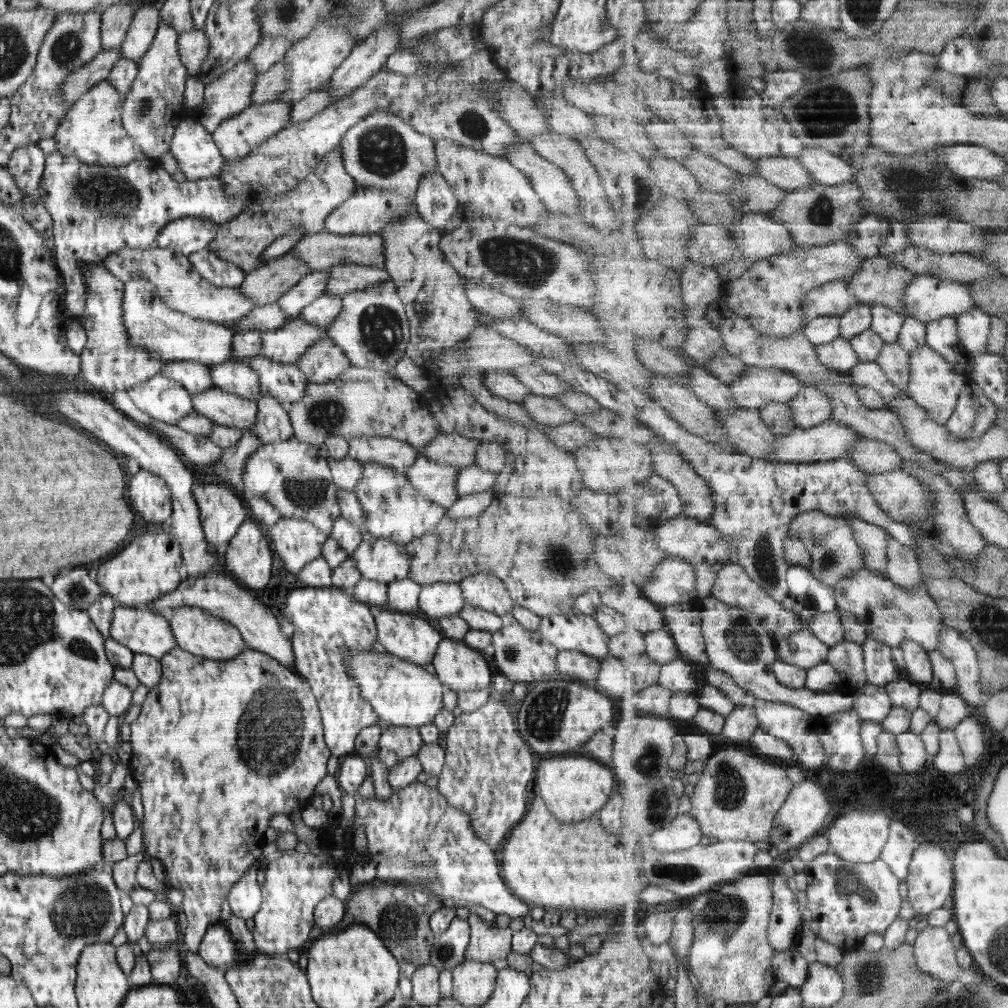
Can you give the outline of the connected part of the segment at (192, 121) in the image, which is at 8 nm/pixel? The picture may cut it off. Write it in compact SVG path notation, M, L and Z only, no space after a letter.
M191 115L179 122L169 151L188 182L218 175L226 161L211 133Z

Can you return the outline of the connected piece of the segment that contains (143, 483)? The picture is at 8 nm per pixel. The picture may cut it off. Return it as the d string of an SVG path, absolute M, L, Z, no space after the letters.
M140 470L128 486L132 508L148 522L166 522L172 515L172 497L168 485L159 476Z

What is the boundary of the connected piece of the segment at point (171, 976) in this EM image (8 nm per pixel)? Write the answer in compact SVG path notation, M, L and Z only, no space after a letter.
M178 947L152 948L146 953L150 963L151 975L156 985L171 985L176 981L182 968L181 953Z

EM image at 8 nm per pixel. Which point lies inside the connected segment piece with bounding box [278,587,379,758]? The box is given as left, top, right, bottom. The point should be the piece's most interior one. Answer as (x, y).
(328, 621)

